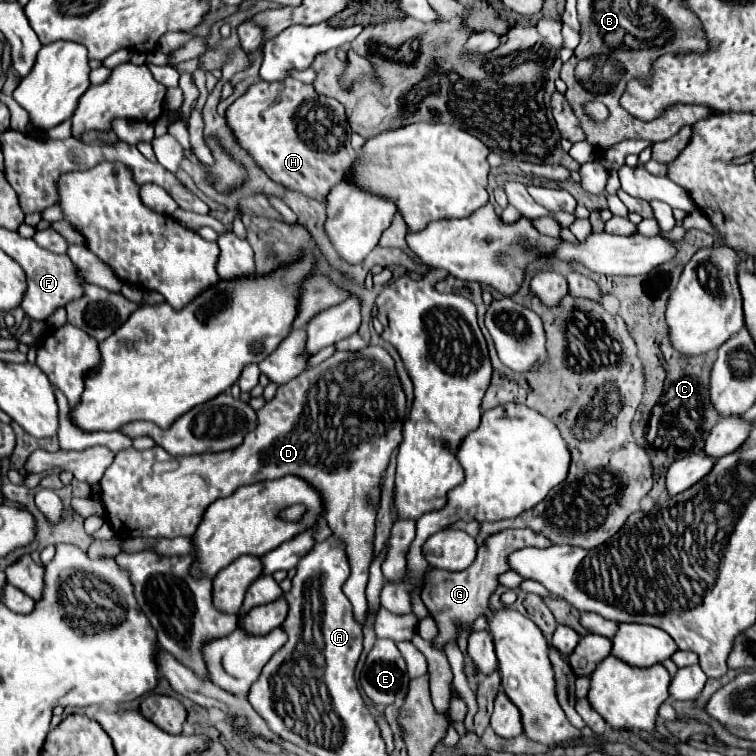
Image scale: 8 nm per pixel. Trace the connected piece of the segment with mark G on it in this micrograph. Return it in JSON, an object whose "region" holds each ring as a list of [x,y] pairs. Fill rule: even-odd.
{"region":[[[504,529],[484,541],[484,545],[478,547],[478,555],[474,563],[458,573],[450,571],[440,571],[440,569],[430,569],[424,587],[422,587],[422,601],[432,613],[432,617],[438,623],[438,637],[434,639],[434,645],[442,649],[446,641],[456,639],[456,623],[472,623],[476,617],[482,613],[488,613],[488,597],[498,585],[498,575],[508,571],[508,555],[520,547],[548,547],[548,539],[542,535],[536,535],[532,529]]]}

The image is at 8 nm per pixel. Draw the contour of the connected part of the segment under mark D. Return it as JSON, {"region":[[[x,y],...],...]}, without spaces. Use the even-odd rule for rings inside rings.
{"region":[[[372,345],[356,353],[336,351],[318,367],[304,371],[302,375],[290,379],[286,385],[280,385],[274,399],[270,399],[258,411],[258,429],[252,431],[240,447],[184,457],[174,457],[160,445],[154,445],[148,451],[138,451],[134,447],[118,451],[114,463],[106,469],[100,481],[100,499],[104,503],[108,523],[114,529],[114,535],[120,539],[130,539],[136,535],[148,539],[192,537],[206,507],[216,499],[228,497],[244,485],[272,481],[284,475],[296,475],[308,481],[320,493],[320,499],[324,503],[324,519],[328,519],[332,533],[344,537],[346,541],[352,573],[344,583],[344,595],[350,599],[356,619],[364,623],[368,609],[364,589],[368,583],[368,567],[374,557],[374,505],[378,503],[382,473],[388,467],[390,453],[402,441],[402,419],[406,417],[404,403],[406,397],[388,351]]]}

